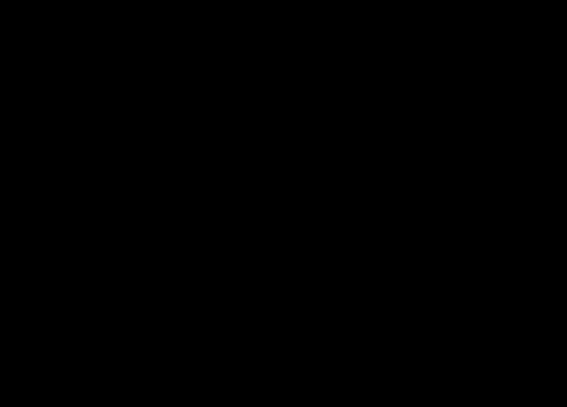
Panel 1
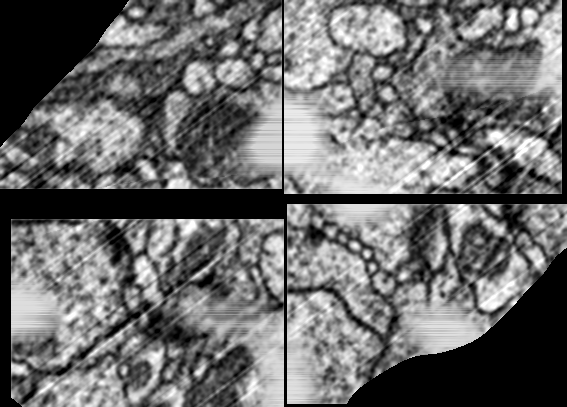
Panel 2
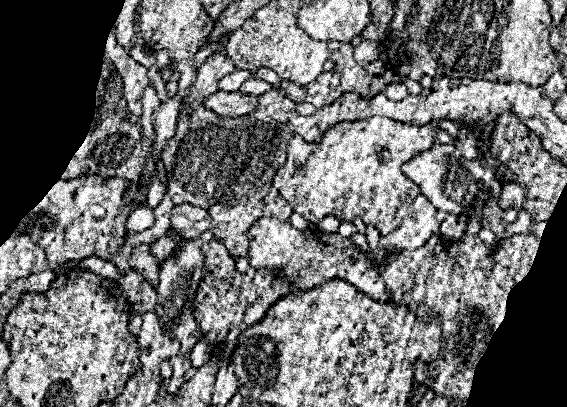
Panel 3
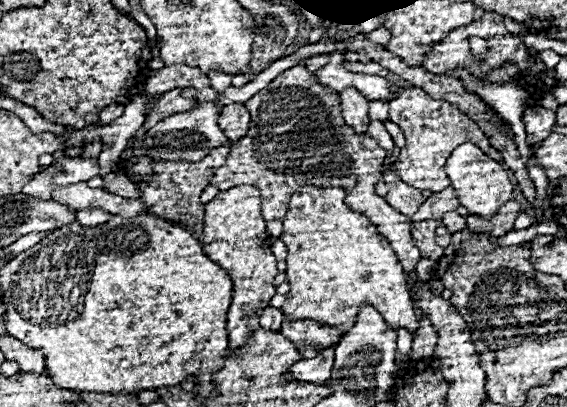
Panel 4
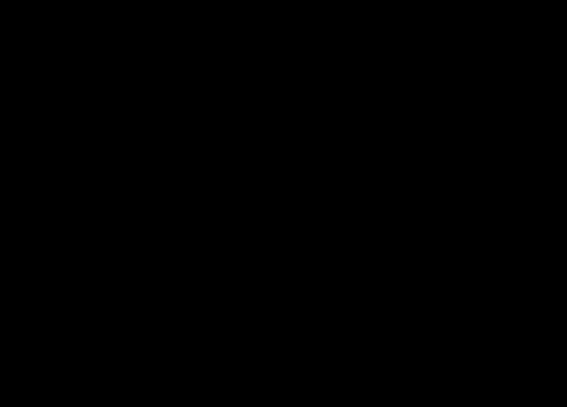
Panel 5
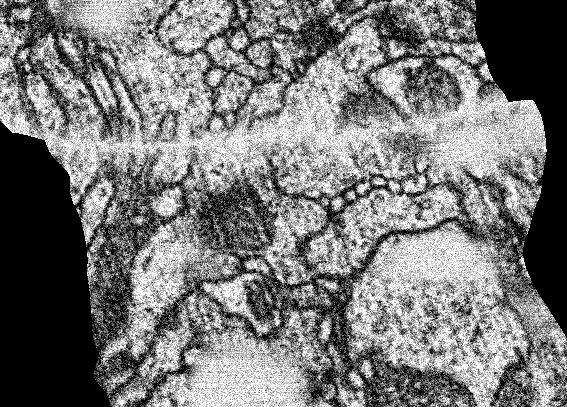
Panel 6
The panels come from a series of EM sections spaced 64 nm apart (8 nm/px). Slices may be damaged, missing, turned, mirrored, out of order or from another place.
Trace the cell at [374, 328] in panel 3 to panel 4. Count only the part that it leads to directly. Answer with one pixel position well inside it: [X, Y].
[134, 306]

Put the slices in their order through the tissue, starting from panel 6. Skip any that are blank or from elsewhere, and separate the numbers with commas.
6, 2, 4, 3

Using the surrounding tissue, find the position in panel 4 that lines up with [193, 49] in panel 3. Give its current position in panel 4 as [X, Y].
[393, 62]

